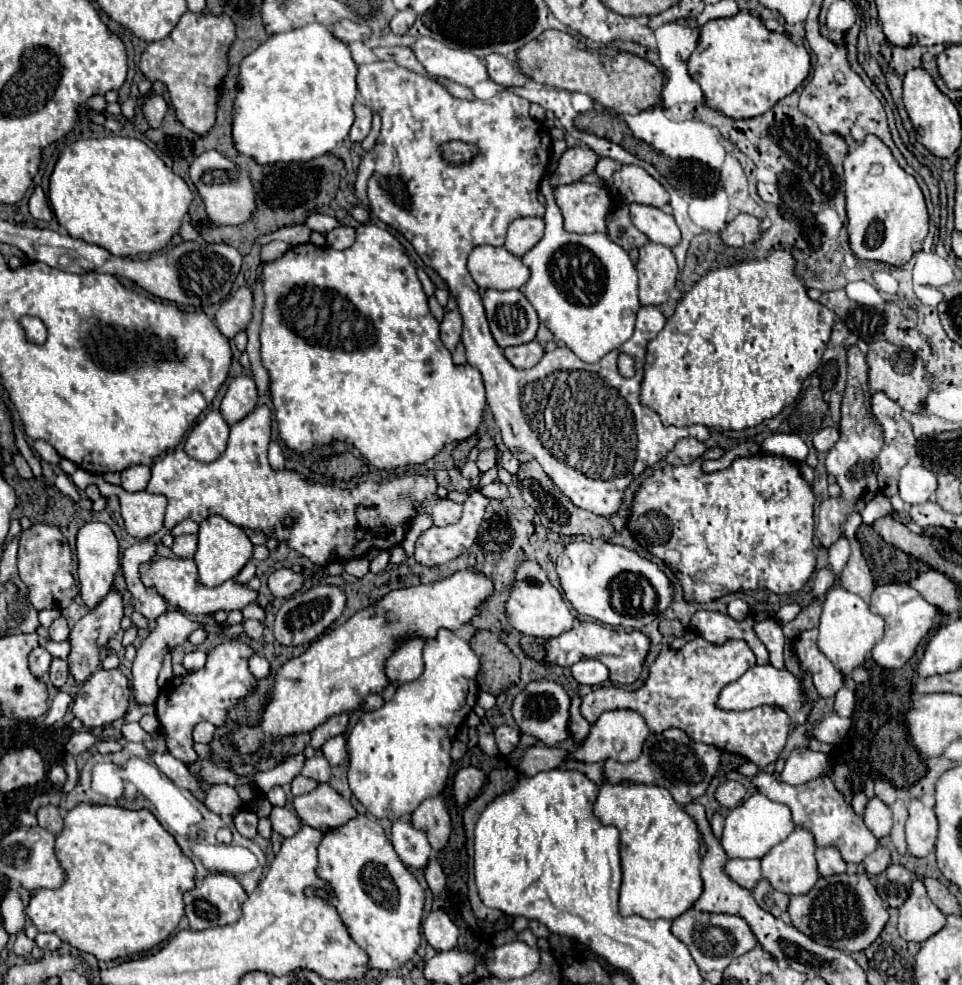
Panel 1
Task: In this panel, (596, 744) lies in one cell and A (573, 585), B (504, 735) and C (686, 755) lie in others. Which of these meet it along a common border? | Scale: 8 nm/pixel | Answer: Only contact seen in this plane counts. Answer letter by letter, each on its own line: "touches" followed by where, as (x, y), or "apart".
A: apart
B: apart
C: touches (629, 761)

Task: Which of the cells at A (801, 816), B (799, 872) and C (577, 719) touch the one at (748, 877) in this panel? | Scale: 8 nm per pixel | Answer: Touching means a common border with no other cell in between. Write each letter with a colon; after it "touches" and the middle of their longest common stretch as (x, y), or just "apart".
A: apart
B: touches (761, 869)
C: apart

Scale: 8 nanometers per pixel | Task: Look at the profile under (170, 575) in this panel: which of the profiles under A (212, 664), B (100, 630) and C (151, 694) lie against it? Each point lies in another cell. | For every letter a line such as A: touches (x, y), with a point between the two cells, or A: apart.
A: apart
B: apart
C: touches (184, 612)

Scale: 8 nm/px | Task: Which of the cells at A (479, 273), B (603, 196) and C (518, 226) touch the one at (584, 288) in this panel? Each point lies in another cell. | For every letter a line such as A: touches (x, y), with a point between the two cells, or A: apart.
A: touches (529, 271)
B: touches (563, 220)
C: touches (538, 241)

